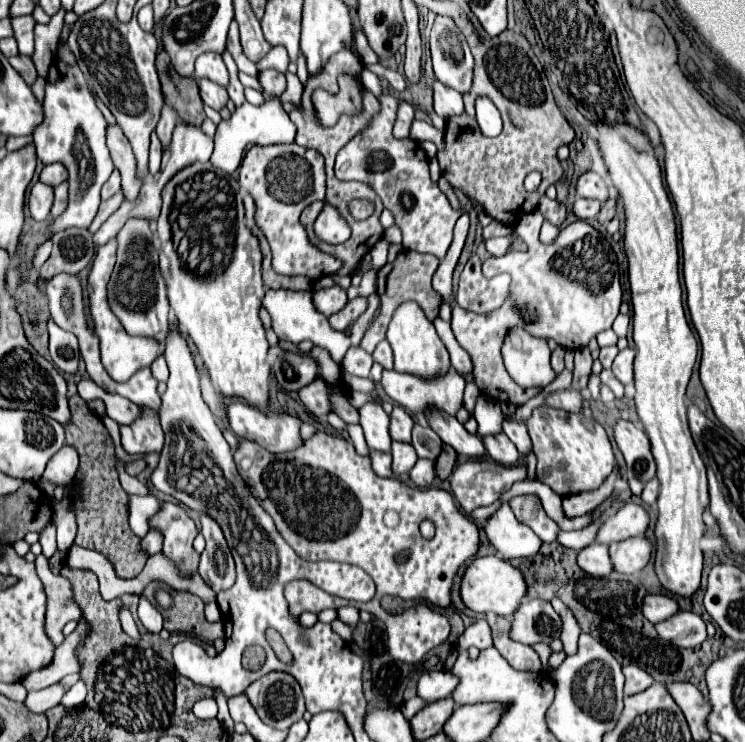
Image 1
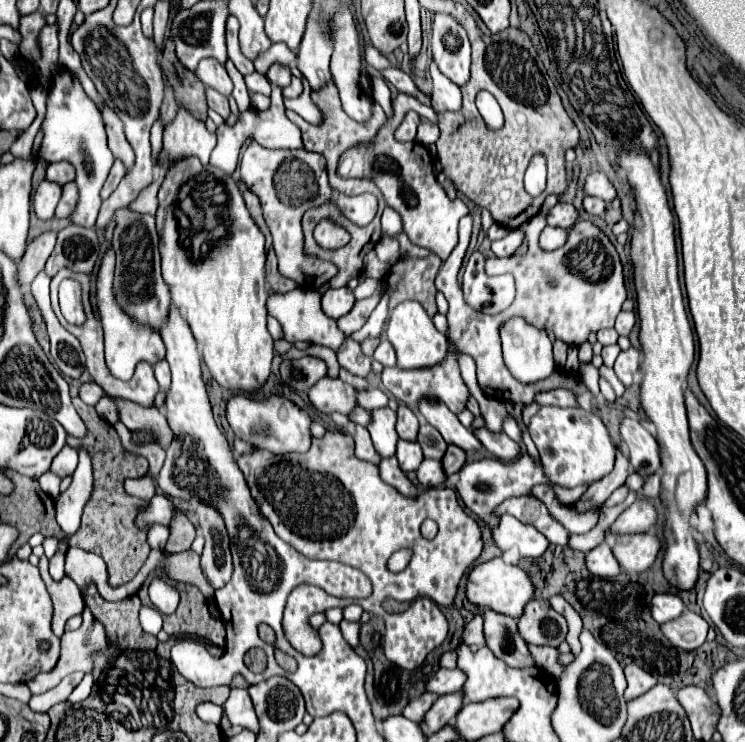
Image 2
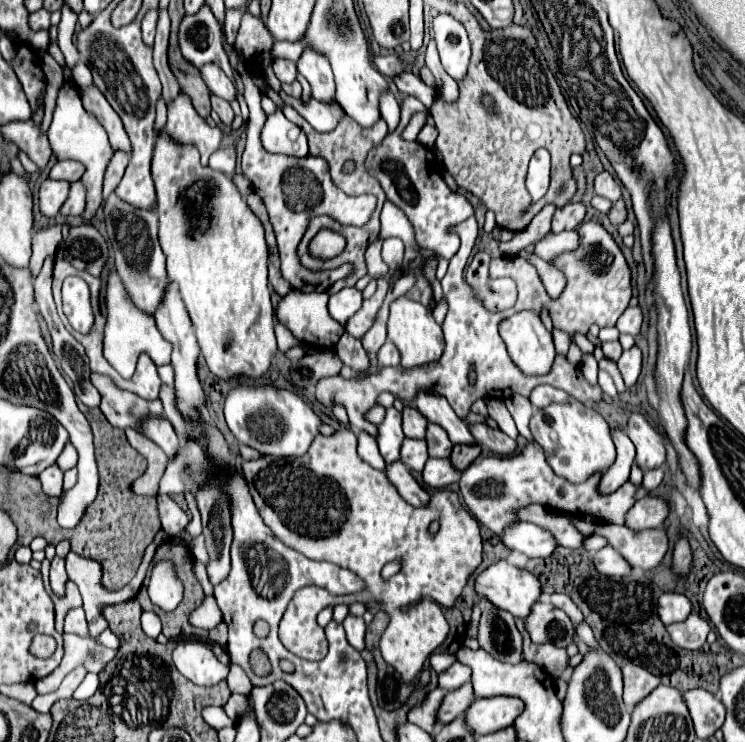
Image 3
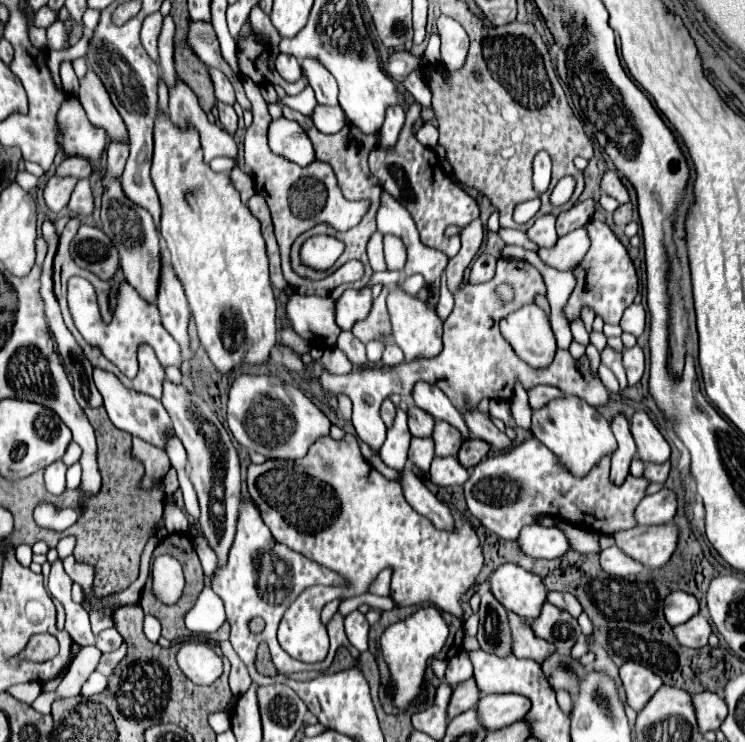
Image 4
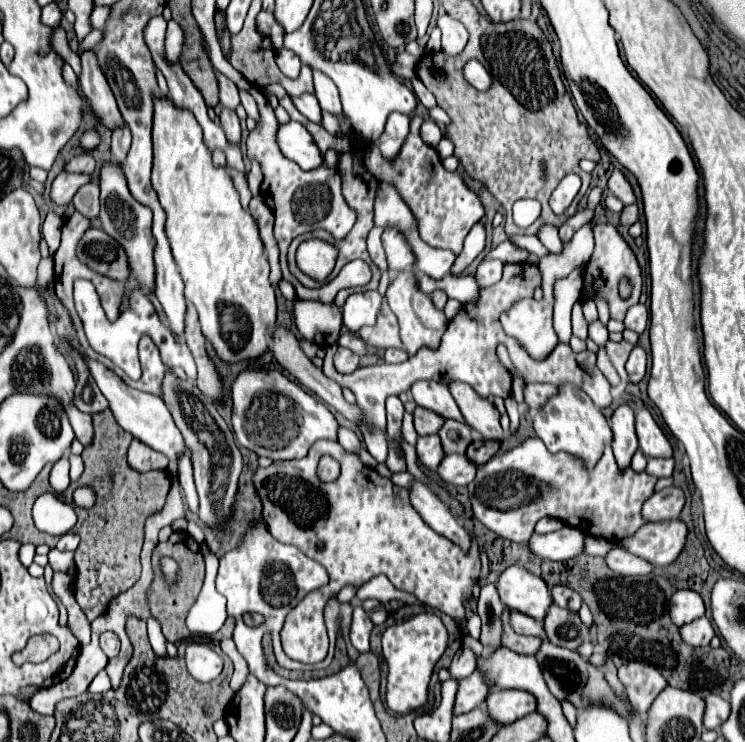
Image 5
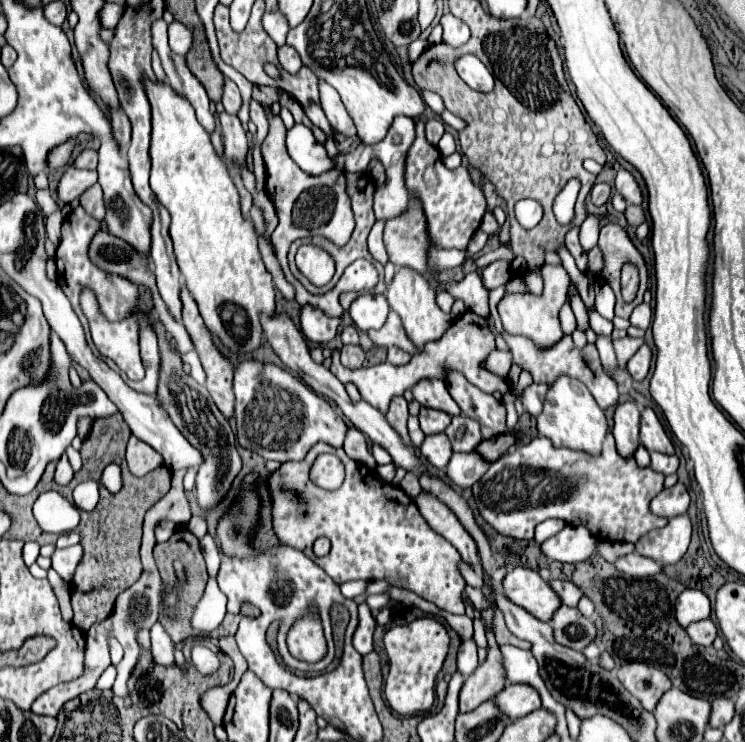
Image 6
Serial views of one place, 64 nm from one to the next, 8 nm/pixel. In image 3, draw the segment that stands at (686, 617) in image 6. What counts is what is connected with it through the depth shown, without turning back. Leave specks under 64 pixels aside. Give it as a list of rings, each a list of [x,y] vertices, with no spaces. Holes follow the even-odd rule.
[[[668,592],[660,596],[658,600],[658,612],[664,624],[674,624],[674,622],[684,622],[686,616],[692,612],[692,602],[678,592]]]

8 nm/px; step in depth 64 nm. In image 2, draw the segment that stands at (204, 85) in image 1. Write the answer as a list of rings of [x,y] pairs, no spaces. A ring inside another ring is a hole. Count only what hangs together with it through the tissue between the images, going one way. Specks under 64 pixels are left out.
[[[206,88],[206,98],[208,98],[208,106],[212,110],[216,110],[224,120],[228,120],[230,116],[230,106],[228,106],[228,98],[226,96],[220,96],[216,90],[212,88]]]

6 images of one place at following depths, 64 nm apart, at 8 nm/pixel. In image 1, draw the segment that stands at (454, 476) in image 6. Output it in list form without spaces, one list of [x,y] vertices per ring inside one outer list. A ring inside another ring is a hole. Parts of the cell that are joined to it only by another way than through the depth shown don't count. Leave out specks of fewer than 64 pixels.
[[[418,460],[416,466],[410,470],[410,478],[416,482],[420,488],[430,488],[436,480],[436,462],[432,460]]]

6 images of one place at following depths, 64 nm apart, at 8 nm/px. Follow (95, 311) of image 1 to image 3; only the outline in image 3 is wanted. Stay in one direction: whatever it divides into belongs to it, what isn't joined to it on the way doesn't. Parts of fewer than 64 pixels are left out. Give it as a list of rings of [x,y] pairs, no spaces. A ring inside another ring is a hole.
[[[112,274],[106,282],[106,304],[108,304],[108,322],[104,330],[104,358],[120,372],[122,378],[130,378],[134,374],[136,360],[142,352],[148,352],[158,366],[170,364],[172,344],[168,344],[168,340],[160,334],[154,316],[142,312],[132,302],[132,298],[128,298],[126,288],[116,274]]]

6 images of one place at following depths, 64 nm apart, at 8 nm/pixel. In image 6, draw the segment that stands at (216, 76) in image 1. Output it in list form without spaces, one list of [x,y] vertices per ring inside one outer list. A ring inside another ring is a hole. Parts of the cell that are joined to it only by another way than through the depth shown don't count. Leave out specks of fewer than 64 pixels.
[[[226,80],[224,84],[224,94],[222,94],[222,104],[224,104],[224,110],[232,116],[238,114],[240,106],[242,106],[242,100],[240,100],[240,90],[236,88],[236,84],[232,80]]]

